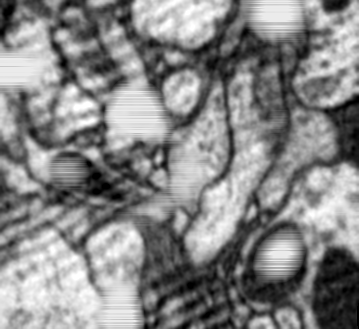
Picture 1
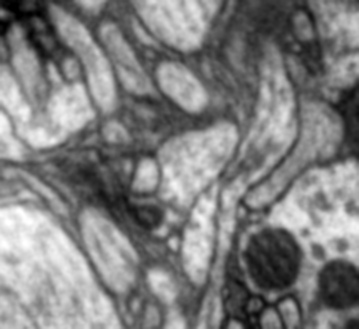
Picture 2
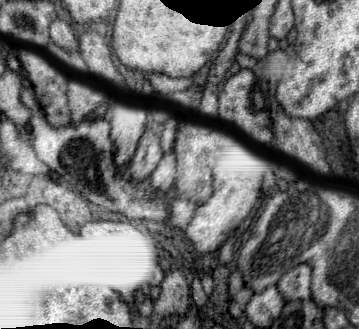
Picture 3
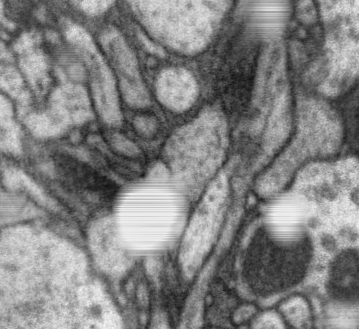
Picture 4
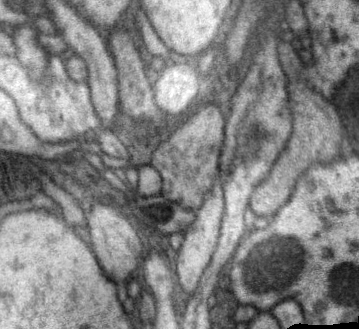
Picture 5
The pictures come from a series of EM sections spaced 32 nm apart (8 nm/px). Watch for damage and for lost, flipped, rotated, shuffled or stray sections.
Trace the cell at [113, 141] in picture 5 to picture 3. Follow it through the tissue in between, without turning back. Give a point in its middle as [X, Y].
[145, 160]

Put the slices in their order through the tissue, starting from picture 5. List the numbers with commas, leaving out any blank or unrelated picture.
5, 2, 4, 1, 3

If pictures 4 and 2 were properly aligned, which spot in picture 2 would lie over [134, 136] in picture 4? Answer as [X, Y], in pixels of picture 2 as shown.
[132, 124]

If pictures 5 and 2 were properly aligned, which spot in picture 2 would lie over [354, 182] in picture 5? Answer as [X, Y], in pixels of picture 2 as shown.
[348, 179]

